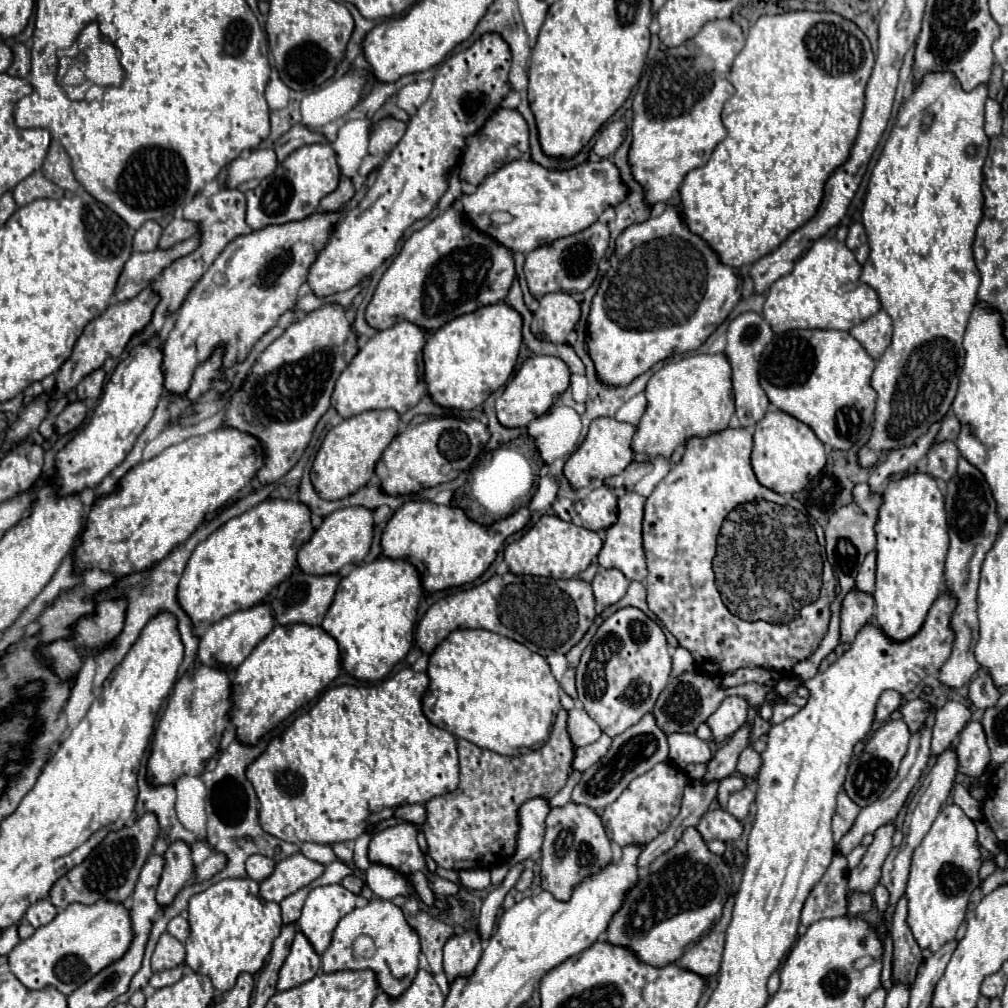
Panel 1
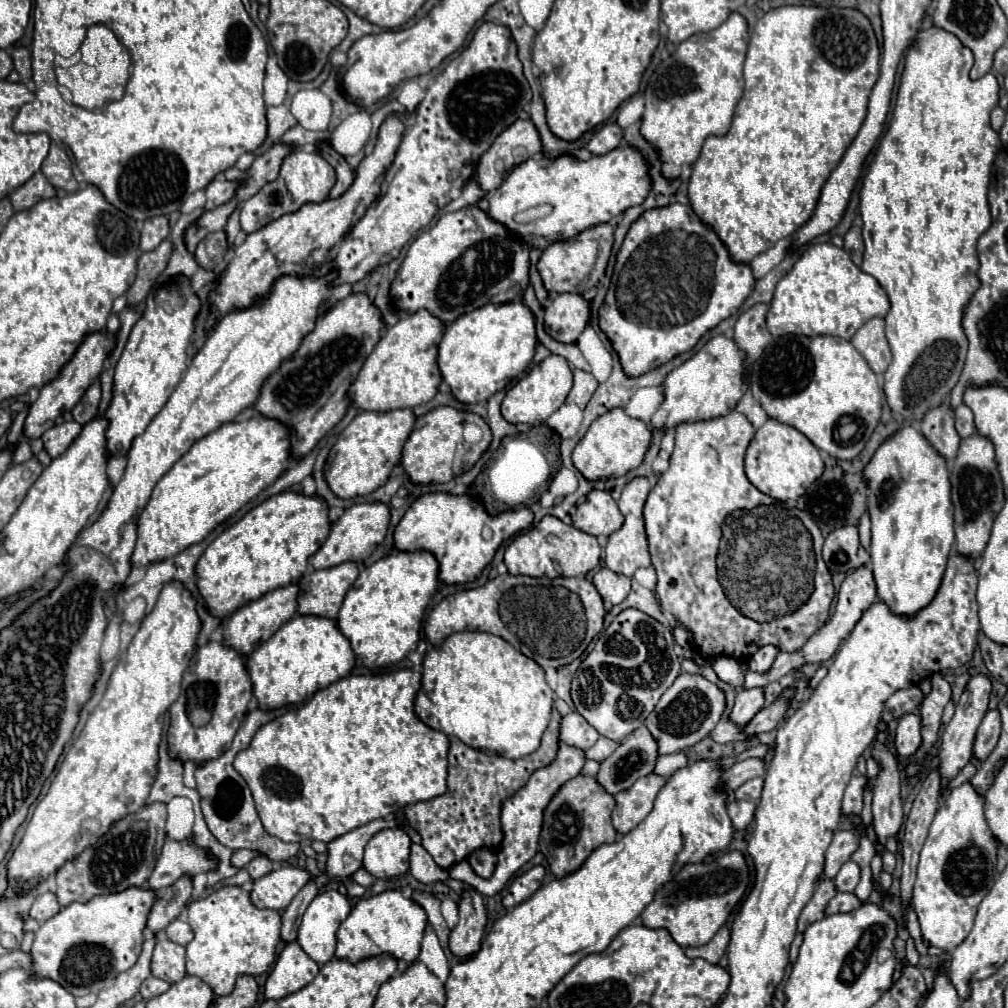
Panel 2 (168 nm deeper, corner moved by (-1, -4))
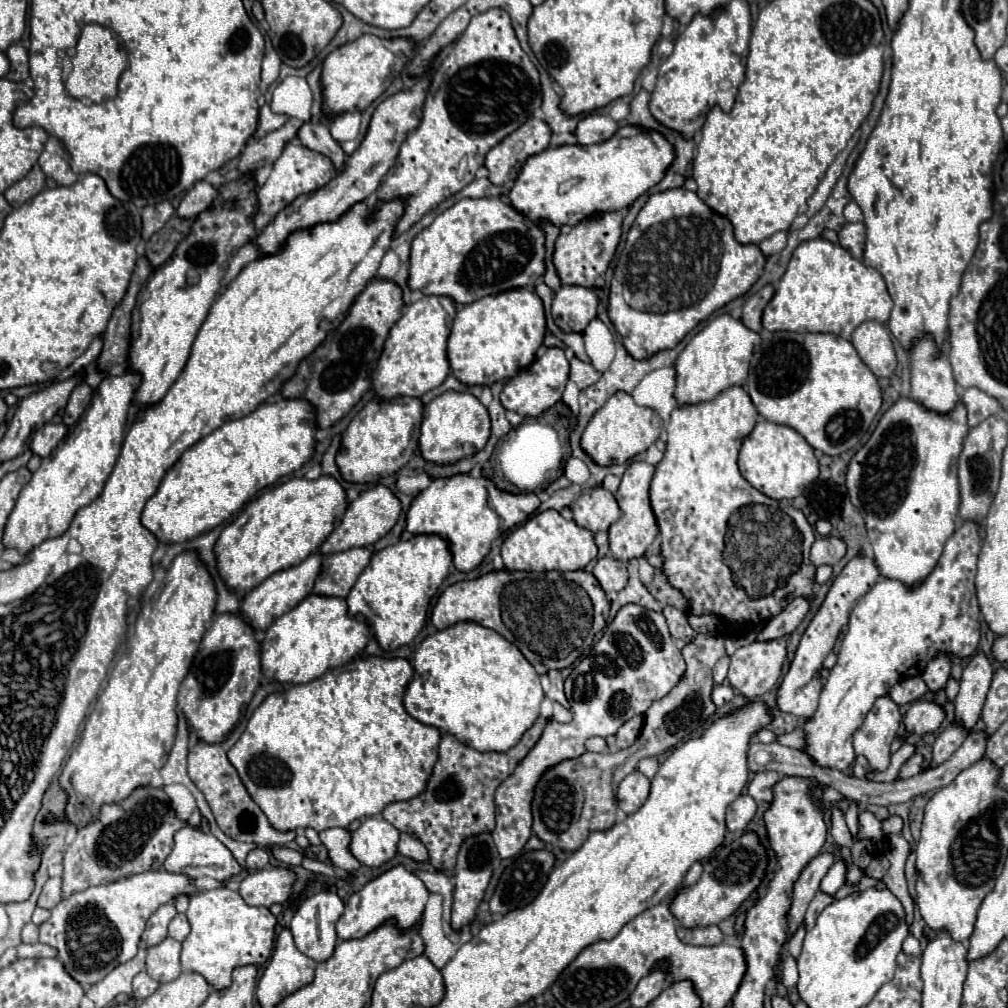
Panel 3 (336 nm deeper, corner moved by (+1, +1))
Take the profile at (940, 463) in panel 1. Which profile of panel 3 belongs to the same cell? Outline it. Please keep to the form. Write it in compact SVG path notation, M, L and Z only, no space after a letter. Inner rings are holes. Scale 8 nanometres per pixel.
M921 339L911 349L911 399L921 403L927 411L949 415L959 397L945 355L935 357L935 345Z

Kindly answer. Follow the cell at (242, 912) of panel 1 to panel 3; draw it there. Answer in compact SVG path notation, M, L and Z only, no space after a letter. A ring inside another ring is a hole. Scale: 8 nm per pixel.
M219 887L203 895L191 895L187 919L191 933L183 941L181 965L205 977L215 989L231 985L231 971L241 965L263 965L273 951L277 919L267 907L251 907L237 891Z

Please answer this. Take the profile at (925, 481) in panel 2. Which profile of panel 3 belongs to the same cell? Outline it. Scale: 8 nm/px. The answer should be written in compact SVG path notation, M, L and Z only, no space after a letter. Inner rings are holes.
M899 399L879 419L877 429L869 441L853 455L847 469L847 491L855 507L861 509L869 541L873 545L875 565L885 579L905 581L907 587L917 587L933 571L941 557L945 541L957 527L959 511L959 483L957 483L957 457L961 453L963 437L969 431L965 407L957 403L949 415L939 415L923 409L913 399Z

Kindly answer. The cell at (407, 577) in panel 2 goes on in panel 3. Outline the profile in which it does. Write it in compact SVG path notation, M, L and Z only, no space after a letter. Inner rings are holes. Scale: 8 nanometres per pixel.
M415 535L373 553L369 565L363 569L349 597L345 599L349 615L365 617L383 651L395 651L409 645L421 631L429 601L447 577L451 563L449 545L437 535Z

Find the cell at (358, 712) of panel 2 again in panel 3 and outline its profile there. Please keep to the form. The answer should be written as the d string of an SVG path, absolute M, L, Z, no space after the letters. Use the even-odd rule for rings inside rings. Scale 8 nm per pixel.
M367 657L367 659L353 659L343 667L331 669L325 675L321 675L319 679L313 679L309 683L303 685L293 685L289 687L285 693L277 693L277 695L269 695L251 715L245 733L241 735L241 739L229 749L227 757L233 763L233 767L239 771L239 777L245 785L245 789L249 791L251 799L261 807L261 811L265 813L265 817L269 819L269 823L277 829L277 831L295 831L297 828L315 829L315 831L325 831L331 827L349 827L349 823L353 823L355 819L365 819L371 815L377 815L383 811L385 805L393 803L393 801L407 801L411 797L417 797L421 793L425 793L425 785L433 773L433 765L437 763L437 749L439 749L439 741L441 741L441 733L437 727L425 725L417 719L413 719L405 707L403 707L403 695L407 685L413 679L413 667L407 659L383 659L383 657Z

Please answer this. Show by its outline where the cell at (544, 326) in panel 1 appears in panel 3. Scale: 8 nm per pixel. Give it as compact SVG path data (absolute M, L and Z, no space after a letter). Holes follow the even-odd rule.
M563 285L551 305L555 325L565 333L583 333L585 325L597 315L599 299L595 289L581 289L575 285Z

